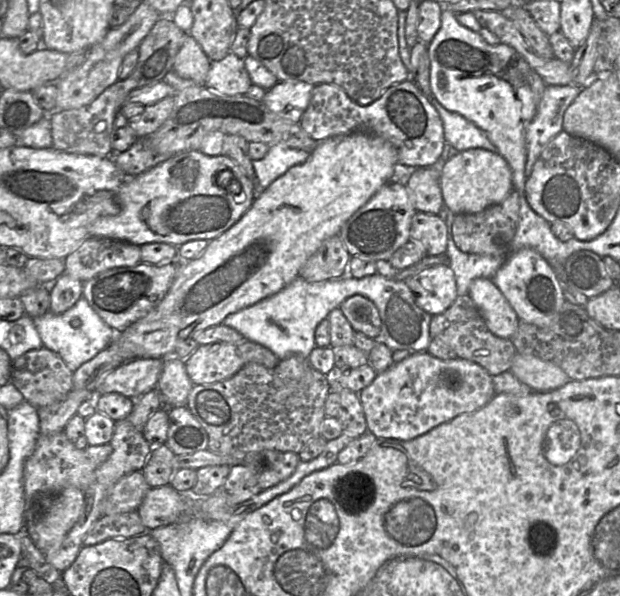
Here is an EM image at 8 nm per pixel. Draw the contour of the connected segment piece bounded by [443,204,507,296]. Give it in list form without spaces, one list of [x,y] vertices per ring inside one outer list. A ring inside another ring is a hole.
[[[443,204],[446,211],[447,226],[447,249],[446,254],[449,257],[449,267],[454,272],[457,295],[469,293],[470,283],[476,278],[491,278],[496,271],[502,266],[507,256],[489,256],[481,254],[470,254],[462,252],[455,244],[452,236],[452,223],[455,214]]]

